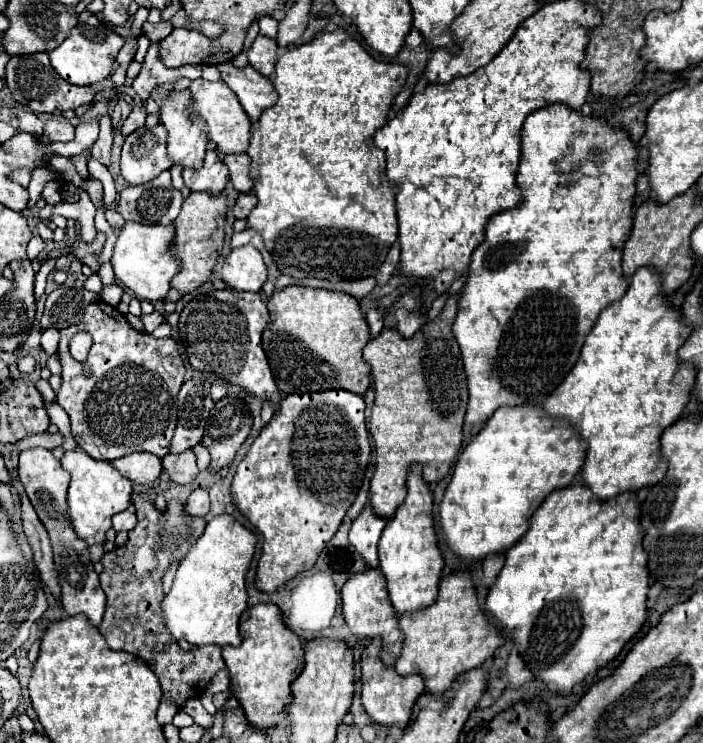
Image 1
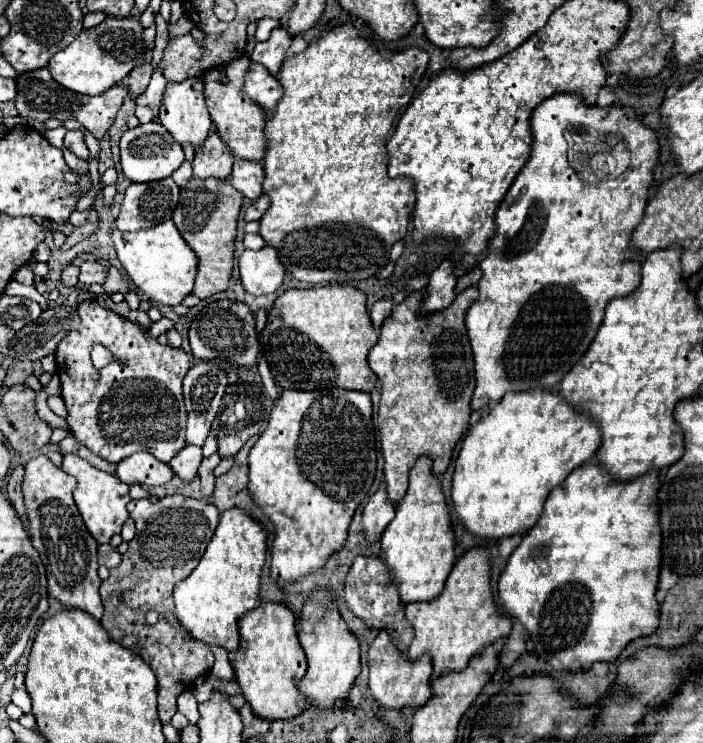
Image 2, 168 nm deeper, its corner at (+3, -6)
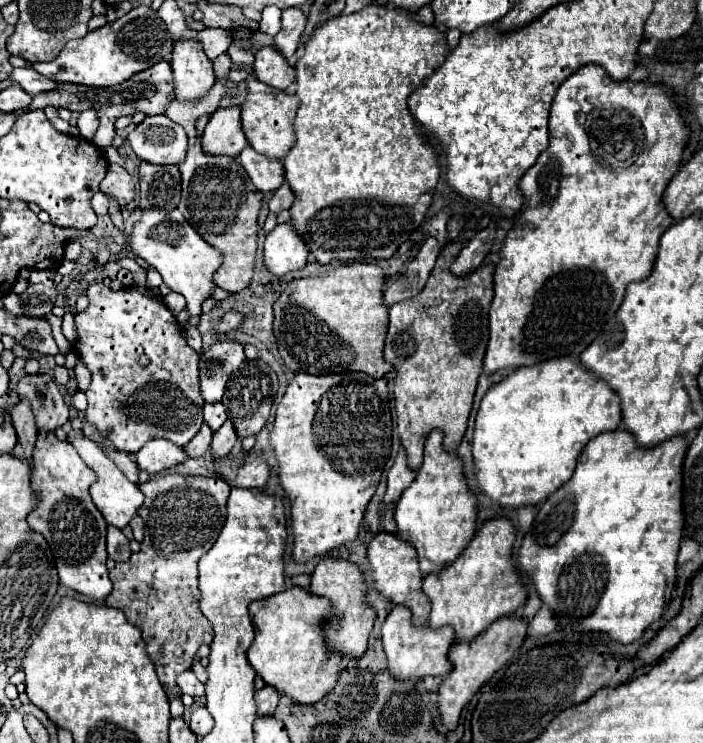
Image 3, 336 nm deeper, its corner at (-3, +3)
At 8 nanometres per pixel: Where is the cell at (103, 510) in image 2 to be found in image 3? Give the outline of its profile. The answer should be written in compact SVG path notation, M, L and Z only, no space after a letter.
M75 436L73 440L75 450L81 454L81 458L85 460L85 464L89 468L93 468L93 472L97 474L97 482L91 486L91 498L95 502L95 506L101 510L101 514L105 516L107 524L113 524L117 528L125 528L129 524L129 520L137 514L137 510L143 504L143 492L139 490L137 484L129 482L127 476L115 466L115 462L105 454L105 450L99 448L99 444L95 444L91 438L87 436Z

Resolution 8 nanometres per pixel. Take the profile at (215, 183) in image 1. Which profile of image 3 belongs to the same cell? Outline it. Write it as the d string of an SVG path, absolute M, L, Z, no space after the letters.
M241 106L219 108L203 132L203 150L211 156L239 156L247 146L241 128Z

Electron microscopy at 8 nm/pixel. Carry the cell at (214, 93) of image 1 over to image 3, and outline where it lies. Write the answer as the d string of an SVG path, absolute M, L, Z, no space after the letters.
M253 76L247 78L249 94L245 102L241 104L241 122L243 122L243 132L249 140L249 144L263 156L267 158L277 158L283 160L293 148L293 116L297 114L297 98L293 94L285 94L283 90L269 88L267 84L255 80Z

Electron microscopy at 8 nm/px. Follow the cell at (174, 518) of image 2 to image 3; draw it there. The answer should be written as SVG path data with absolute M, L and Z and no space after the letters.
M163 474L147 480L139 486L145 494L145 502L139 508L139 516L147 524L145 540L141 544L141 552L131 554L127 562L115 564L109 572L113 582L113 592L107 596L105 604L111 608L119 608L125 612L127 622L137 626L143 632L143 640L147 644L147 654L155 664L155 672L163 686L169 686L173 692L181 694L177 688L177 674L191 668L193 656L197 654L201 644L211 644L213 628L209 620L199 610L199 588L197 588L197 562L199 558L215 544L225 518L227 518L227 498L229 484L215 476L185 476L185 474Z

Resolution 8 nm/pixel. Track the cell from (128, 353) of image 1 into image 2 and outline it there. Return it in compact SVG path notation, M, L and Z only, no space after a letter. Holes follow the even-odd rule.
M81 297L77 311L81 317L81 327L61 339L55 351L57 373L61 377L61 397L67 407L65 421L69 423L73 437L109 463L119 463L137 451L147 451L159 461L169 463L173 455L185 447L187 419L181 395L181 381L189 369L189 355L183 349L159 345L155 339L149 339L145 335L143 327L123 319L109 309L99 307L91 297ZM93 343L105 345L115 357L103 369L95 369L91 363L89 351Z

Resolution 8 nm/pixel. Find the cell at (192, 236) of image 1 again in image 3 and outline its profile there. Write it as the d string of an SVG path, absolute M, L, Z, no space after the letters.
M221 54L213 60L215 64L215 76L219 78L215 86L209 90L207 96L201 96L201 100L193 100L193 104L181 104L179 100L173 100L165 114L173 118L177 124L181 124L189 138L189 152L187 158L181 162L179 170L183 176L183 192L179 210L189 220L189 224L217 250L223 252L223 264L215 274L215 282L219 288L225 288L227 292L241 292L251 284L253 270L255 270L255 254L257 254L257 218L263 202L263 194L253 186L249 180L249 174L245 168L241 168L239 158L229 160L229 156L207 156L201 148L201 138L195 132L195 120L203 114L213 114L219 108L219 102L225 94L225 82L223 76L231 68L229 54Z

